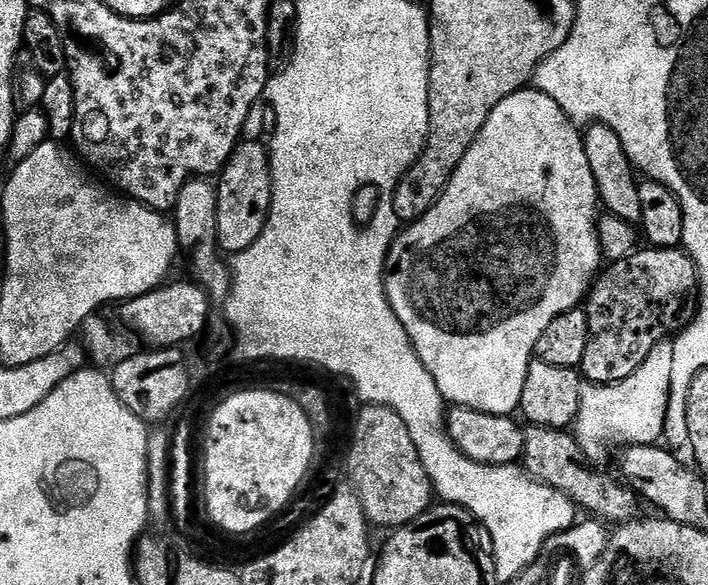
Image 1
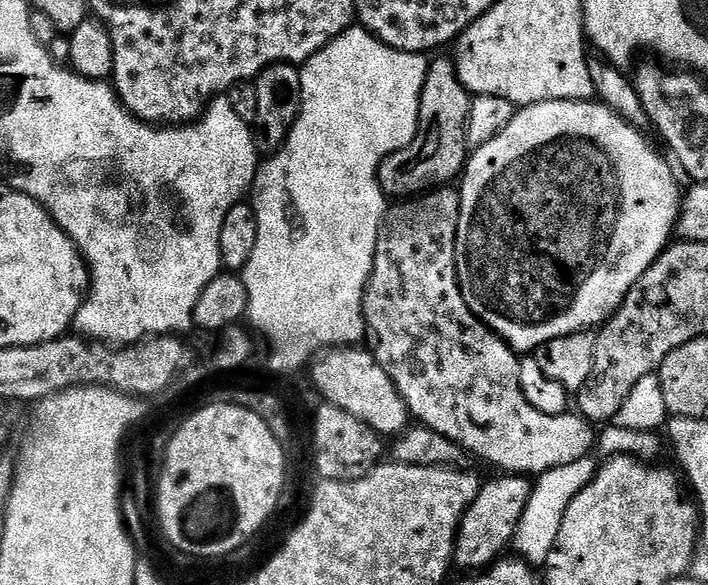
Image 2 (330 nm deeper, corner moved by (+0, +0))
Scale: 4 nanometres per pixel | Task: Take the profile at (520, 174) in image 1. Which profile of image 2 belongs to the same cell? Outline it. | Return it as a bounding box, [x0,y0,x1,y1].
[456,100,682,354]

